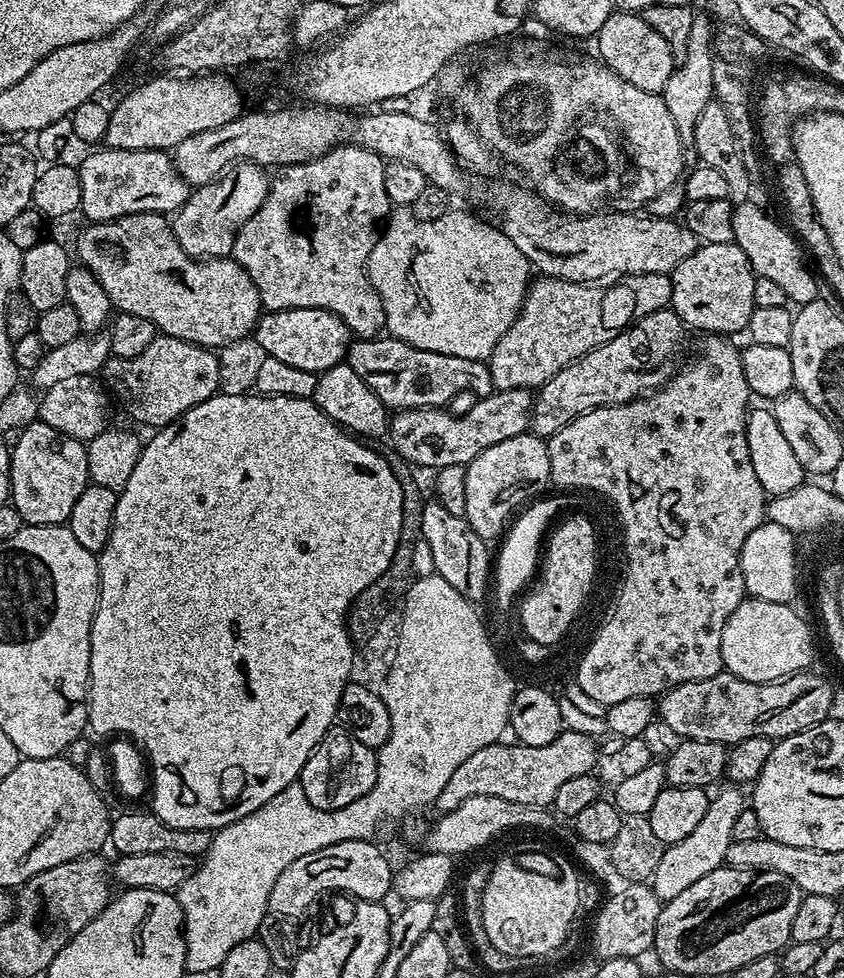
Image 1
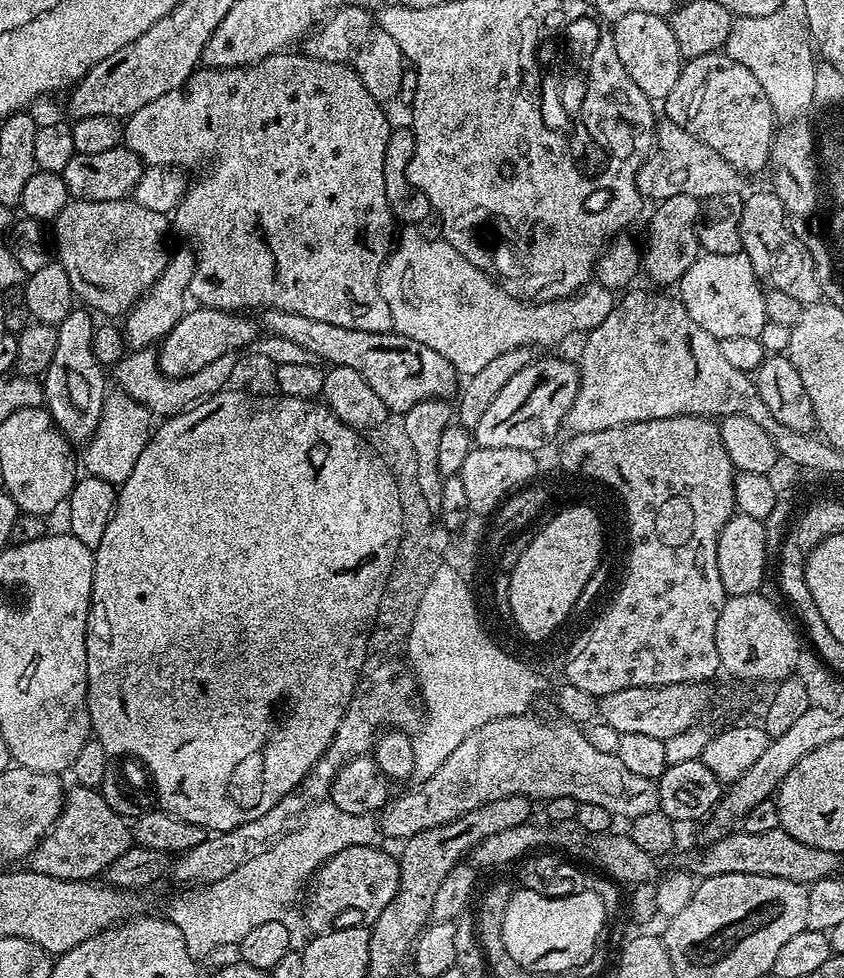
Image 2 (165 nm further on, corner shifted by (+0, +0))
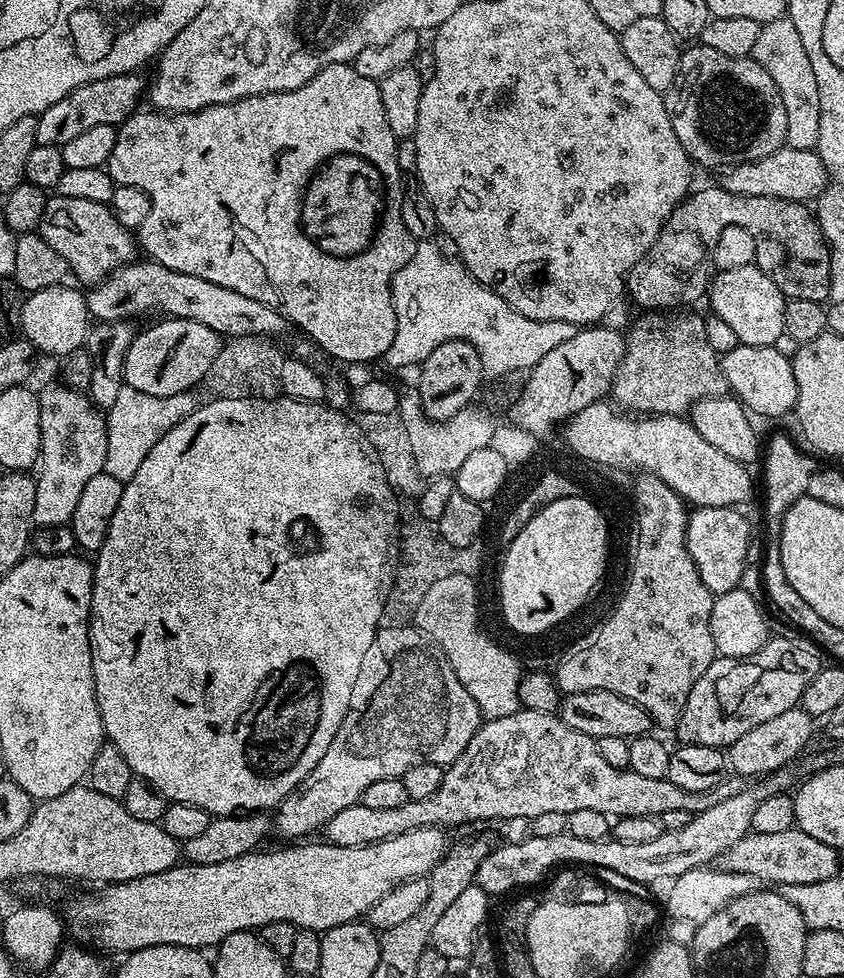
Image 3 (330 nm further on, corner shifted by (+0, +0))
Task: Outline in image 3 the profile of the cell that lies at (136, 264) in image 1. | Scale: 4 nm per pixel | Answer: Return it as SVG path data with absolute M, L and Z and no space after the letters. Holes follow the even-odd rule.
M55 194L48 196L46 210L40 219L39 234L46 242L50 242L51 248L58 250L62 258L66 258L69 273L81 280L79 283L84 286L97 284L98 281L107 278L114 270L118 270L123 264L133 263L138 252L138 244L133 233L114 218L111 207L98 202L89 202L87 198L66 198Z

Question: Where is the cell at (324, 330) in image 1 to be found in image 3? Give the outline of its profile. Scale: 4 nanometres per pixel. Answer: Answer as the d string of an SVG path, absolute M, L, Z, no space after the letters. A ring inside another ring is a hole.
M186 318L161 319L161 324L148 328L145 332L137 331L130 342L130 350L126 350L124 359L124 382L134 390L142 390L142 394L154 394L158 398L166 398L170 394L182 394L195 389L195 384L207 377L214 358L218 358L218 350L222 346L222 337L210 326L202 326L202 322L190 322Z

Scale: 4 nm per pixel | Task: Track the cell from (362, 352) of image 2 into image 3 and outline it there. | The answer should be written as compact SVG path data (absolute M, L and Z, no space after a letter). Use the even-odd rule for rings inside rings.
M143 259L123 264L106 279L87 289L88 314L93 321L131 321L132 316L153 308L154 311L164 312L160 314L174 320L186 318L190 322L202 322L202 326L210 326L210 330L214 330L222 338L273 338L272 336L280 336L284 331L289 331L290 325L286 317L278 310L266 306L266 302L246 298L246 294L234 294L234 290L226 290L226 286L206 282L206 278L198 278L195 274L178 274L178 270L170 270L157 260Z

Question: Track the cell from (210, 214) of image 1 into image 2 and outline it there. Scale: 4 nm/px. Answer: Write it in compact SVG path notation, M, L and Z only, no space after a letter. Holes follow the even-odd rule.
M183 246L167 257L162 274L147 292L128 309L122 320L122 335L129 349L151 349L157 342L163 341L167 332L174 330L186 311L184 300L188 296L190 278L194 278L196 254L191 247Z

